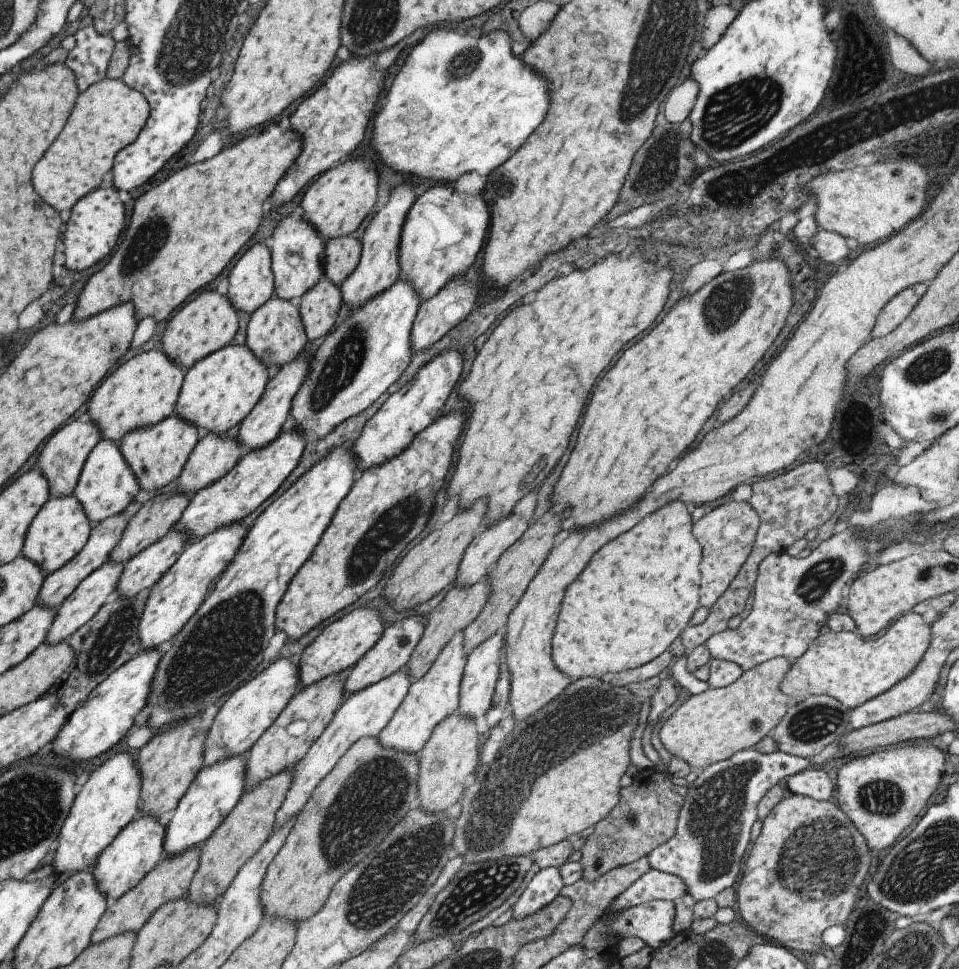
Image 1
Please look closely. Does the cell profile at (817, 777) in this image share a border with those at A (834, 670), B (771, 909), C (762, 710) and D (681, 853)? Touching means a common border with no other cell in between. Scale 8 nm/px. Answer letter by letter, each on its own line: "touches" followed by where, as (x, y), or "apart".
A: apart
B: touches (807, 796)
C: apart
D: touches (795, 772)

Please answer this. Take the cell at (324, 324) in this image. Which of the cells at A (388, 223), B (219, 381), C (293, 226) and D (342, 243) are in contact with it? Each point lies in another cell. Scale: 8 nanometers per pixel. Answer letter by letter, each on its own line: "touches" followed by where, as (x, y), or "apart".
A: touches (341, 299)
B: apart
C: touches (308, 289)
D: touches (329, 281)

